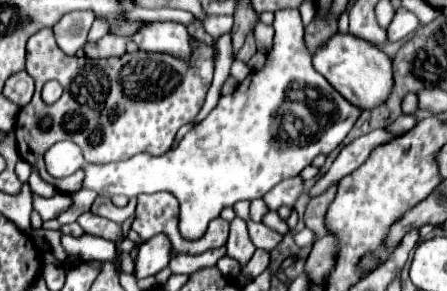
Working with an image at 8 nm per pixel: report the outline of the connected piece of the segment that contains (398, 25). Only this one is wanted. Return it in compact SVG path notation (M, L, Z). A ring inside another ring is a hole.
M400 7L400 9L396 11L390 27L388 27L388 37L390 37L390 41L400 41L400 39L404 39L406 35L410 35L416 27L418 27L416 15L410 13L410 11L406 11L404 7Z

